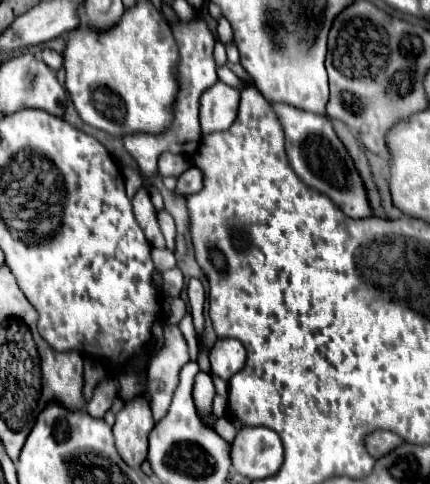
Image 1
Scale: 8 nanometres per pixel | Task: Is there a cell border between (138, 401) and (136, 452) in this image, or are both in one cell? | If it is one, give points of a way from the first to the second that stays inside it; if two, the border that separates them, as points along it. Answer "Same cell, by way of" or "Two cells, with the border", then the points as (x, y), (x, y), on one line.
Same cell, by way of (132, 425)

